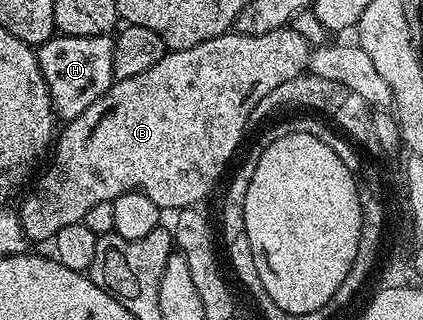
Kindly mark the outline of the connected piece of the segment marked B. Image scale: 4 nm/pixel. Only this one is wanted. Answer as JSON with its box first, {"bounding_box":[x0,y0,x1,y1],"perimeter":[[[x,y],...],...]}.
{"bounding_box":[18,25,313,240],"perimeter":[[[289,25],[281,29],[273,29],[273,33],[261,33],[260,35],[228,33],[213,37],[209,41],[201,41],[201,45],[193,45],[193,49],[168,51],[161,57],[161,61],[157,61],[157,65],[153,65],[153,69],[145,69],[145,73],[137,73],[137,77],[112,82],[110,89],[97,101],[93,101],[93,105],[89,105],[89,109],[85,109],[85,113],[81,113],[75,119],[66,120],[64,127],[67,128],[64,131],[62,128],[54,140],[53,150],[49,155],[51,164],[48,165],[47,172],[40,177],[35,192],[25,196],[23,204],[18,204],[19,220],[28,240],[54,240],[55,235],[61,233],[61,229],[65,229],[65,225],[82,223],[85,213],[89,213],[89,209],[93,209],[93,205],[111,203],[117,197],[121,197],[121,193],[130,191],[139,190],[141,193],[145,193],[149,197],[149,201],[153,201],[161,209],[167,209],[167,207],[191,209],[199,205],[199,202],[214,189],[215,182],[222,177],[227,162],[234,157],[235,150],[238,149],[239,142],[243,139],[243,134],[249,130],[249,113],[253,113],[253,109],[257,109],[257,101],[261,101],[261,97],[265,97],[265,93],[273,93],[273,89],[277,89],[277,85],[281,85],[281,81],[289,81],[293,77],[304,74],[308,70],[312,50],[313,47],[305,41],[305,38],[301,37],[300,33],[295,33]]]}

